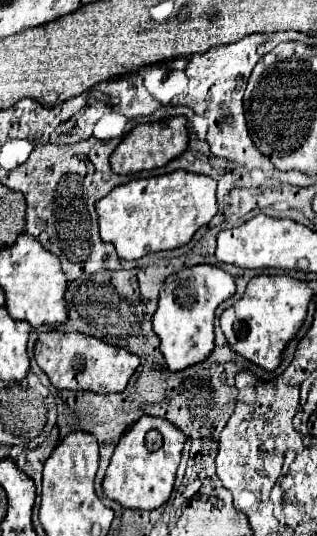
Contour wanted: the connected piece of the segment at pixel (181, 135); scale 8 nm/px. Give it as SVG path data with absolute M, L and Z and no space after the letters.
M165 117L155 123L145 123L137 125L133 131L129 131L119 147L111 155L111 167L115 173L127 175L127 173L137 173L137 171L149 171L167 165L171 159L179 157L189 143L189 133L187 133L187 119L185 117Z

